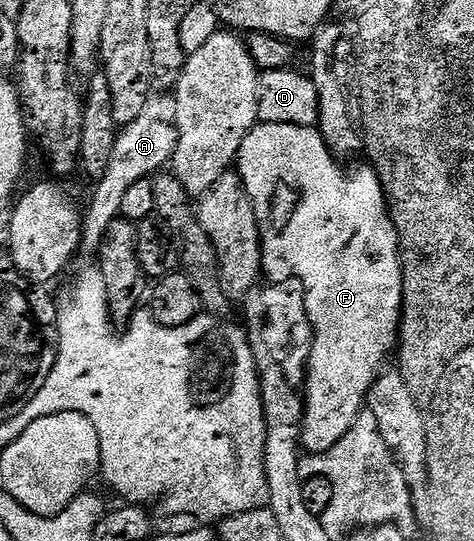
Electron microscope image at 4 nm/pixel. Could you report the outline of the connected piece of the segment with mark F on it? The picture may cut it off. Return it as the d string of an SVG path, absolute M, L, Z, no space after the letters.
M257 123L246 135L238 158L240 179L260 224L260 264L267 280L296 278L305 287L308 317L315 333L307 372L321 373L321 377L312 377L303 384L301 442L312 455L333 449L365 408L368 393L385 368L388 352L397 348L400 312L404 306L400 236L388 214L382 183L371 164L363 163L349 177L339 164L341 162L328 149L319 131L296 125Z

